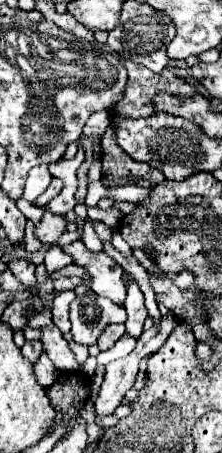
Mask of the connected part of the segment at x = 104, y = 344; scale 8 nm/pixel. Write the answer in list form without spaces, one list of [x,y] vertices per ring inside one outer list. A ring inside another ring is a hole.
[[[109,324],[109,326],[101,332],[101,336],[97,338],[99,350],[111,348],[123,334],[125,334],[125,324]]]

